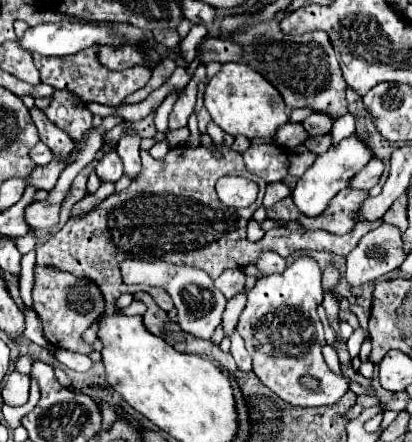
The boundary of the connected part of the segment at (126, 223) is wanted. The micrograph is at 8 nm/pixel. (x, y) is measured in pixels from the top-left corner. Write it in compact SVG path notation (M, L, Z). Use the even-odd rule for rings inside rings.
M185 145L173 147L159 161L153 159L147 151L141 151L143 177L139 177L139 181L133 181L129 185L129 189L125 189L123 193L111 195L109 199L105 199L95 211L87 213L85 217L71 217L59 231L55 231L45 243L41 243L35 249L37 251L37 265L55 265L57 269L63 269L63 271L75 273L77 277L87 277L87 279L95 281L99 285L99 289L103 289L103 293L105 293L103 297L105 297L107 305L111 307L123 293L133 295L133 293L141 291L141 287L131 287L131 285L121 283L119 261L125 261L127 257L143 259L143 261L171 261L175 265L191 265L191 267L203 269L211 279L217 279L227 269L243 269L251 263L257 263L259 253L263 249L273 249L281 257L289 257L295 251L331 251L335 255L345 257L367 231L375 229L381 223L381 221L375 221L375 225L359 225L357 223L351 233L341 235L341 237L331 235L331 233L323 233L323 231L273 229L273 231L265 233L265 237L259 243L249 243L247 241L247 223L253 217L253 213L261 207L263 193L265 193L265 181L261 177L247 173L241 153L237 153L225 145L213 145L213 147L221 153L221 159L215 159L213 151L207 149L205 145L199 145L195 149L185 147ZM225 175L239 175L239 177L247 177L247 179L255 181L259 185L257 201L247 209L233 209L233 207L223 205L217 197L215 183L219 177L225 177Z

